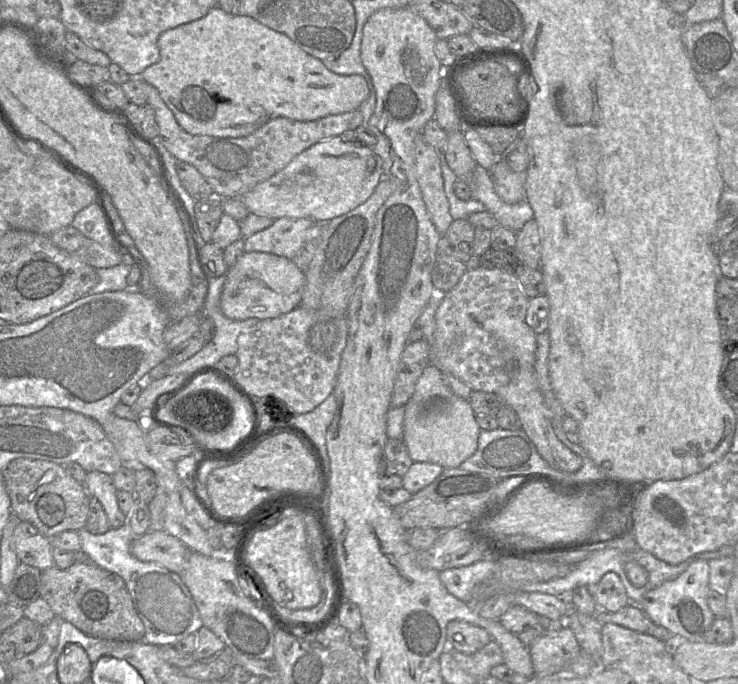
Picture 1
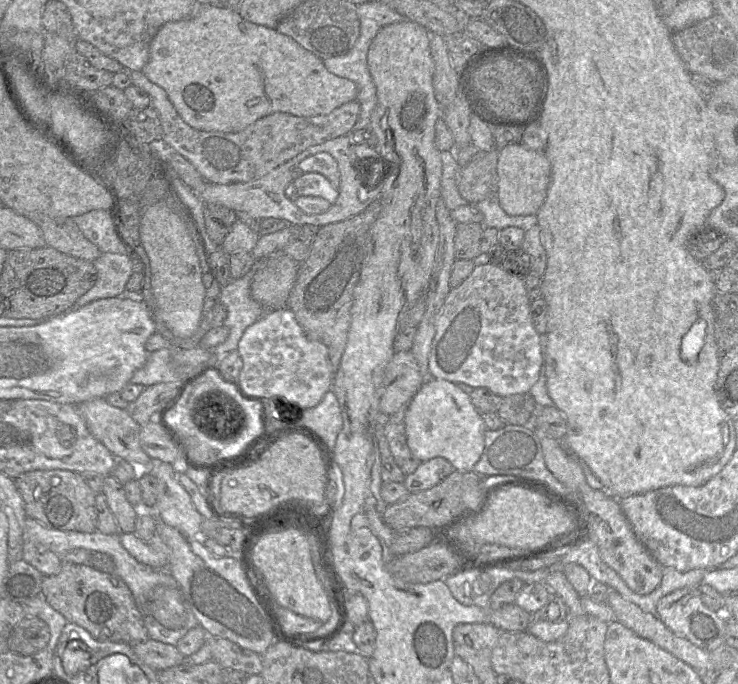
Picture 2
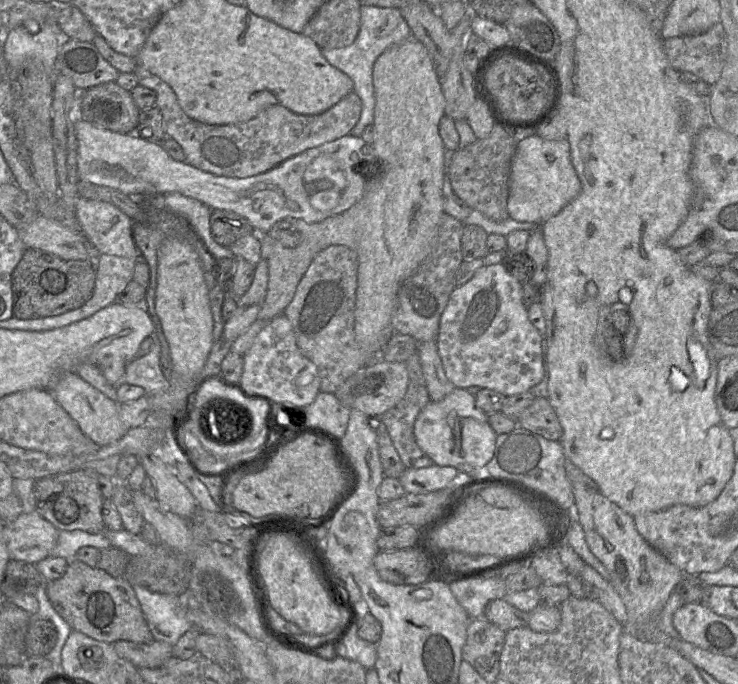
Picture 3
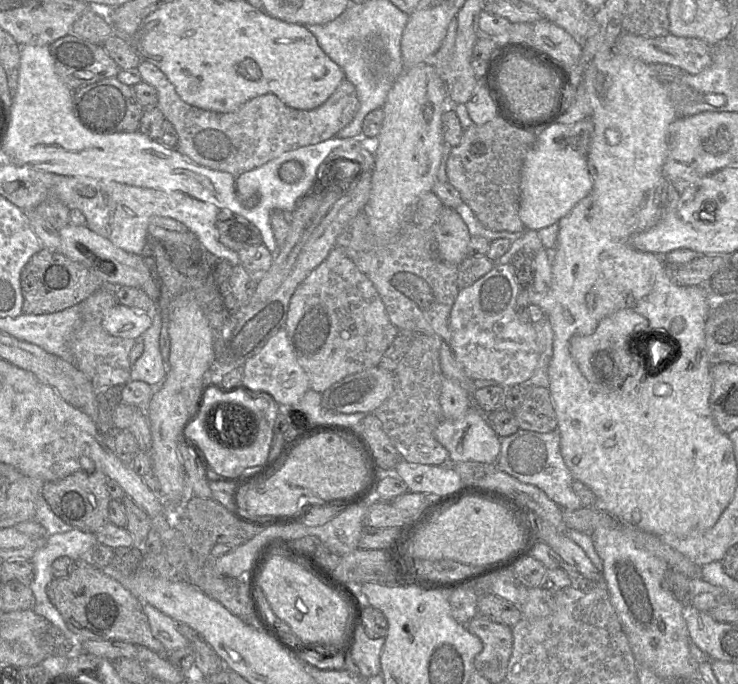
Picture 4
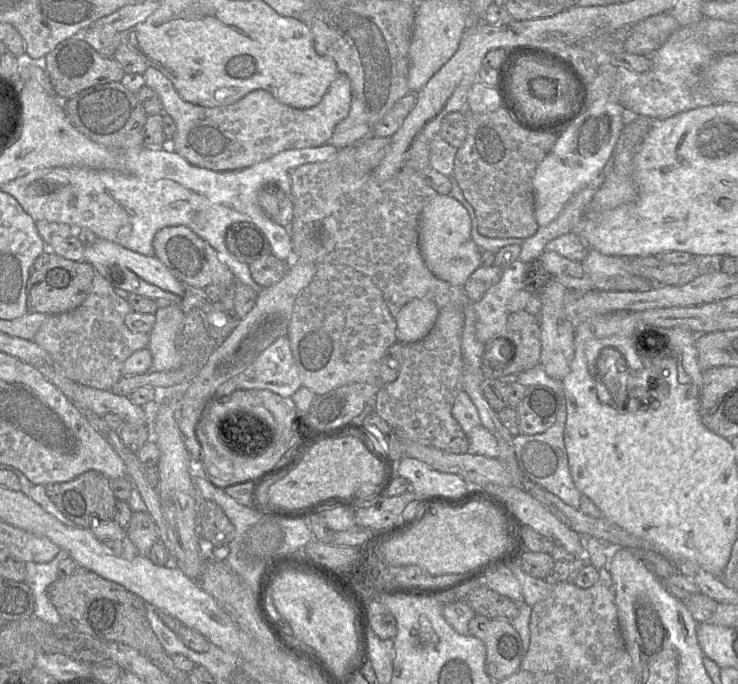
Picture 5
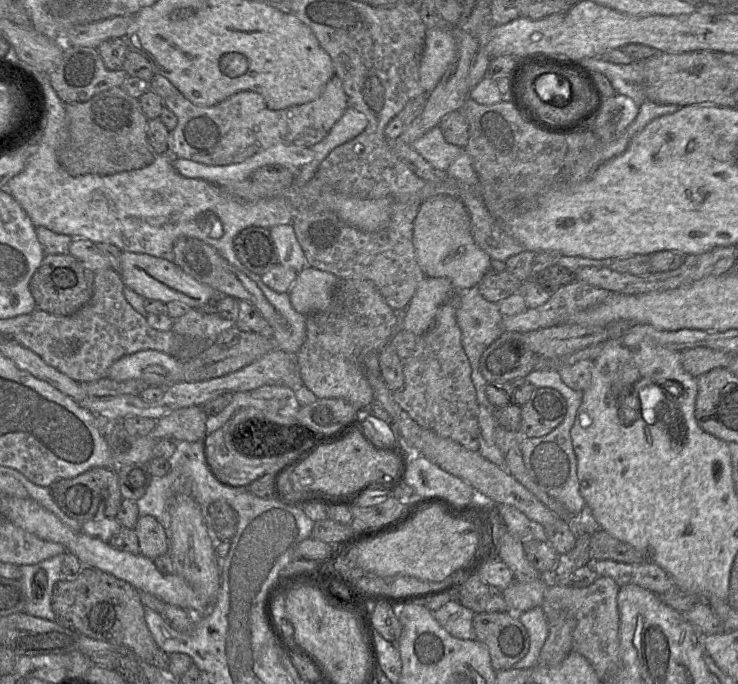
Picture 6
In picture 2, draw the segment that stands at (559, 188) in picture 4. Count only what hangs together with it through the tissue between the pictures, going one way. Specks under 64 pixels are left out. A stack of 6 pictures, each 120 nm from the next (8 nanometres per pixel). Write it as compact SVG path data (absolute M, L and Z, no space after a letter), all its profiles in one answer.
M521 143L499 149L497 197L500 206L512 216L536 215L545 201L550 175L551 164L544 152L531 150Z

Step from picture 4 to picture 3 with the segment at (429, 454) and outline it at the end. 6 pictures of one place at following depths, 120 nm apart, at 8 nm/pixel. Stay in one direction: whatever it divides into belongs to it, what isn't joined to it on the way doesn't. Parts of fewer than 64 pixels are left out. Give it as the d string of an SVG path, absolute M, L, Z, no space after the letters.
M414 353L405 363L409 376L406 394L395 407L385 412L382 416L380 416L380 418L386 426L392 443L405 467L419 469L429 467L434 464L432 459L417 445L413 432L414 424L418 415L431 401L431 398L427 391L418 353Z

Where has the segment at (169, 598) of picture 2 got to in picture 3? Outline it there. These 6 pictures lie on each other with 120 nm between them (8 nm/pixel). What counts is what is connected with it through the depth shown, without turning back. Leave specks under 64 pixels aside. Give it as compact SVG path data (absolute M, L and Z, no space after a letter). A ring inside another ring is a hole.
M82 530L59 531L56 545L50 556L71 561L81 547L87 546L102 550L110 548L111 544L103 532L91 534ZM138 585L132 587L154 640L174 646L185 632L194 627L186 618L187 607L196 606L189 587L184 597L152 592Z

